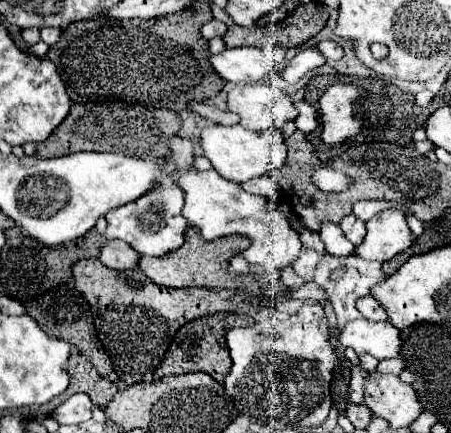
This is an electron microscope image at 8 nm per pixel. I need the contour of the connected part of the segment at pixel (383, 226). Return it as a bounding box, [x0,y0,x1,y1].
[354,209,412,261]

